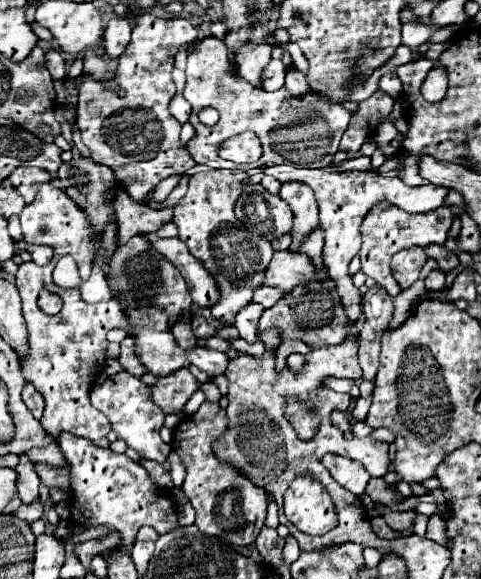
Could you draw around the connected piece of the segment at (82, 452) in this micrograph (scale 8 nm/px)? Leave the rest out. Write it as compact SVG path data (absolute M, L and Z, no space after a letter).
M60 432L58 444L72 466L70 486L74 492L74 502L70 508L72 520L84 528L106 524L110 532L118 530L122 534L120 548L130 552L134 538L142 526L152 526L158 534L166 534L178 526L178 512L174 498L162 492L148 476L148 472L132 462L126 454L116 454L110 448L96 446L92 440Z

